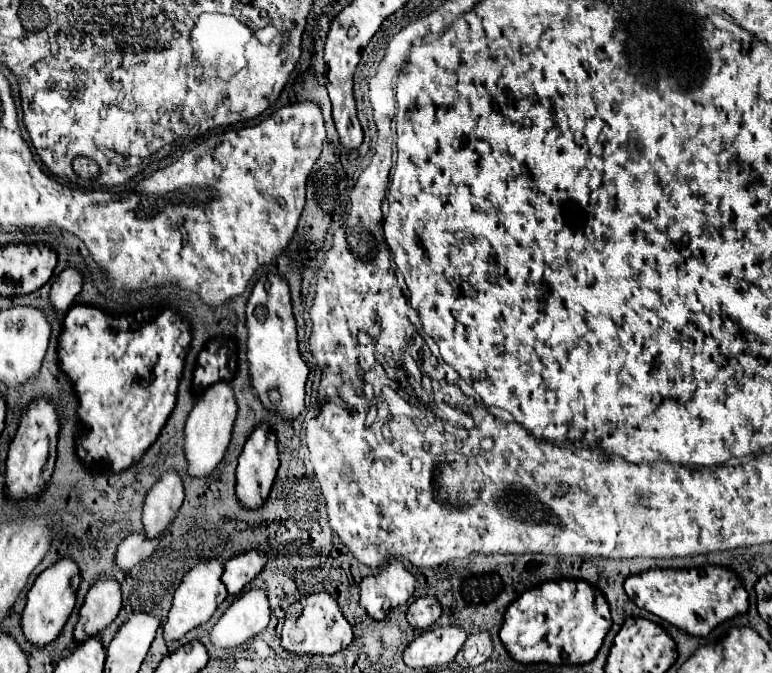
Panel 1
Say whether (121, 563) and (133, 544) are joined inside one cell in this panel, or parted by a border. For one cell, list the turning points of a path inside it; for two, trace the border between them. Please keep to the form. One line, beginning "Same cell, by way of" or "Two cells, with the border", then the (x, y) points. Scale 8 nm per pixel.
Same cell, by way of (126, 553)

